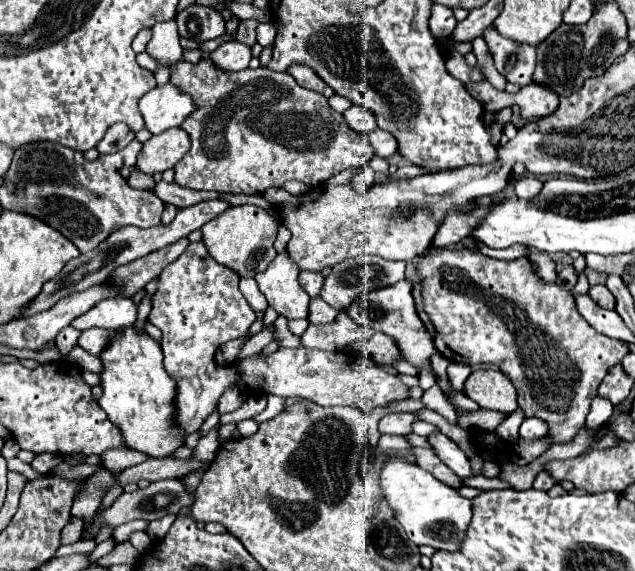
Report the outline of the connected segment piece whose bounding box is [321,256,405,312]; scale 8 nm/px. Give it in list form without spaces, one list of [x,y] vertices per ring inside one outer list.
[[[359,256],[359,258],[349,258],[341,264],[337,264],[331,274],[325,278],[323,284],[323,294],[321,298],[333,306],[335,310],[345,310],[349,308],[349,304],[353,304],[357,300],[357,296],[361,296],[363,292],[369,290],[377,290],[377,288],[387,288],[391,284],[397,284],[399,280],[405,278],[405,262],[393,262],[393,260],[385,260],[381,256]]]

